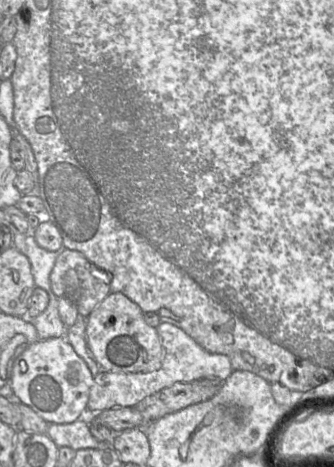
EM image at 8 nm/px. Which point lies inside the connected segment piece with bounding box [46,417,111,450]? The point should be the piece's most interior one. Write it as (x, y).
(76, 435)

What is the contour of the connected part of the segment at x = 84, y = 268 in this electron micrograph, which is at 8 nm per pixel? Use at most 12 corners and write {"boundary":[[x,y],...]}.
{"boundary":[[62,248],[50,275],[54,295],[81,317],[108,296],[110,278]]}

